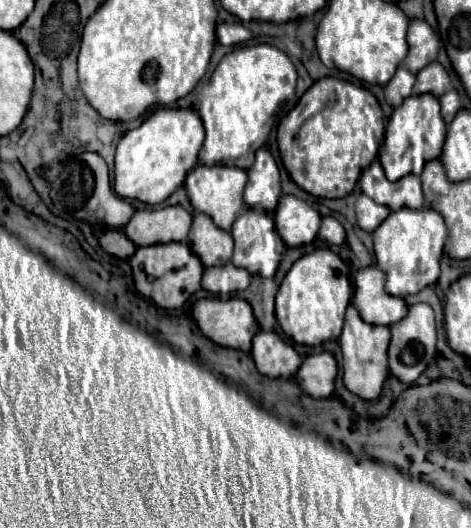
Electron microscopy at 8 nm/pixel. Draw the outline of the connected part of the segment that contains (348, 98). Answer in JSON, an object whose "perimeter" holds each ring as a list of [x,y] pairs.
{"perimeter":[[[320,78],[278,124],[282,164],[304,192],[318,198],[344,198],[354,190],[360,172],[376,158],[384,128],[382,108],[370,90],[338,78]]]}

